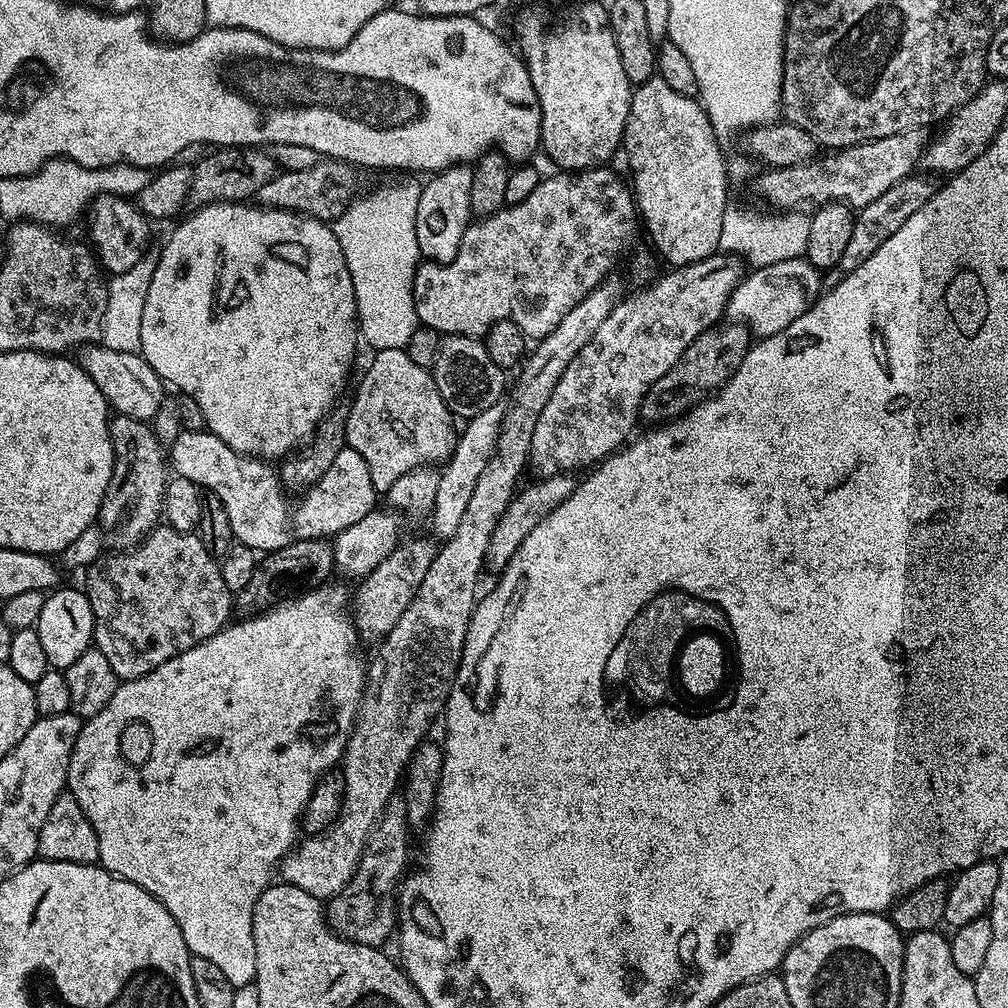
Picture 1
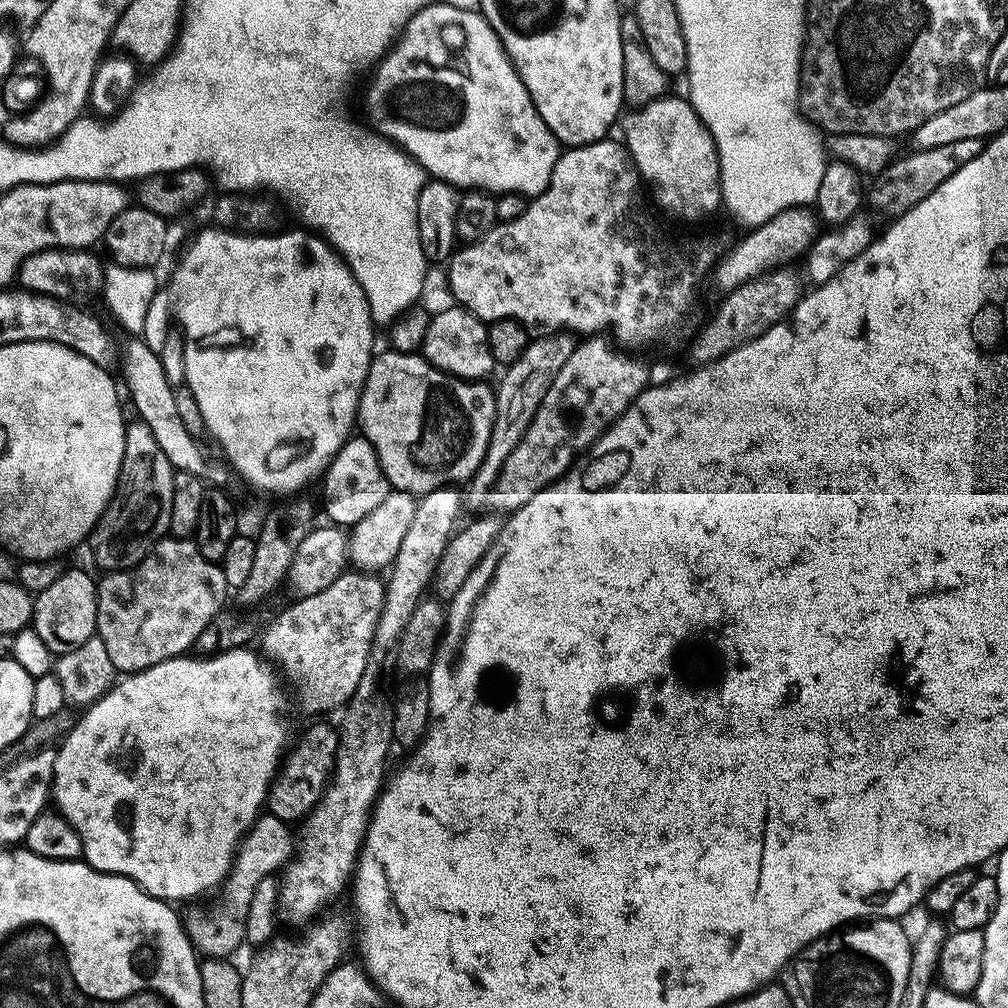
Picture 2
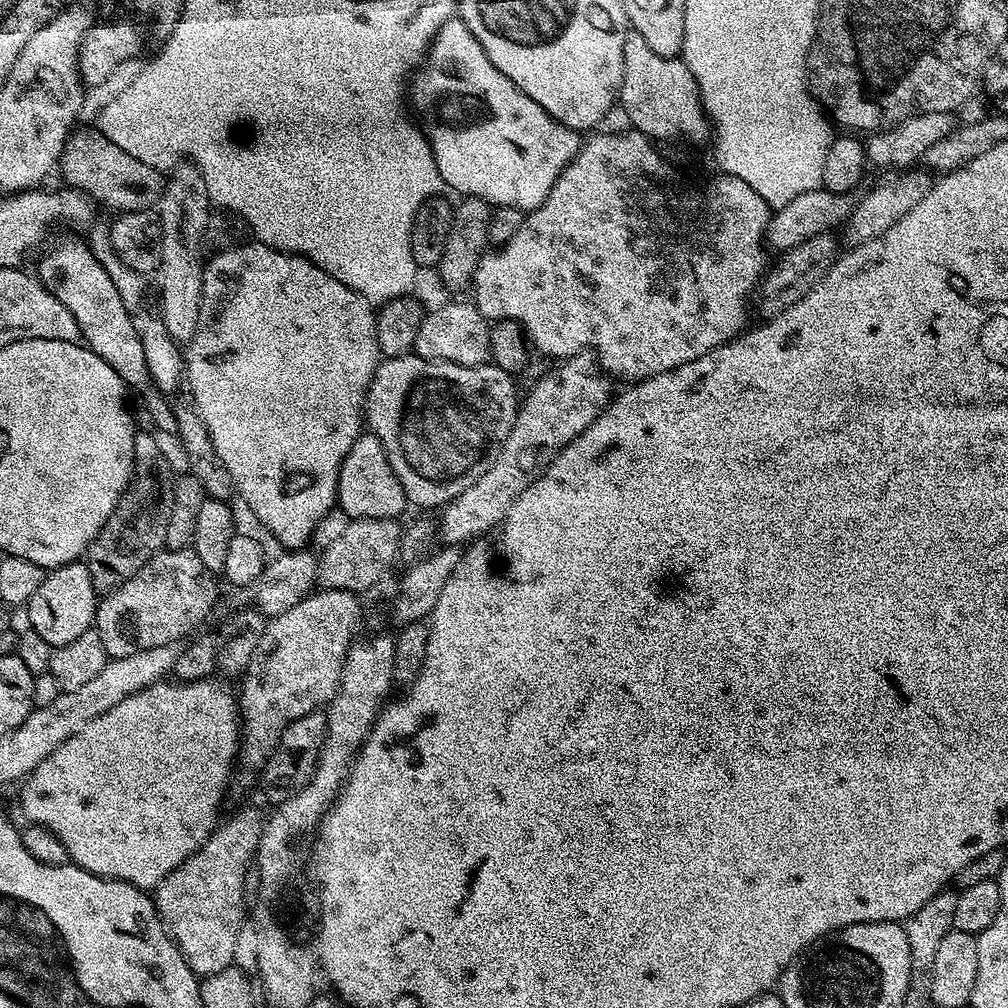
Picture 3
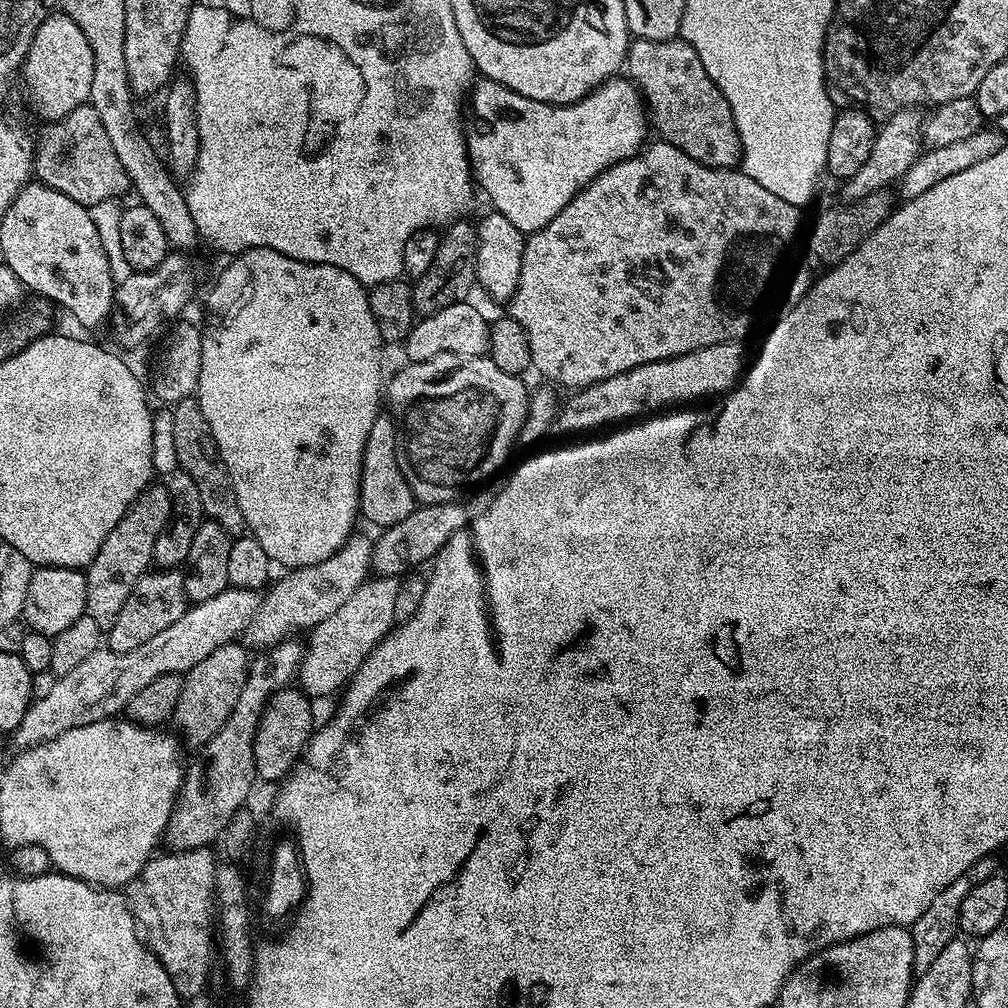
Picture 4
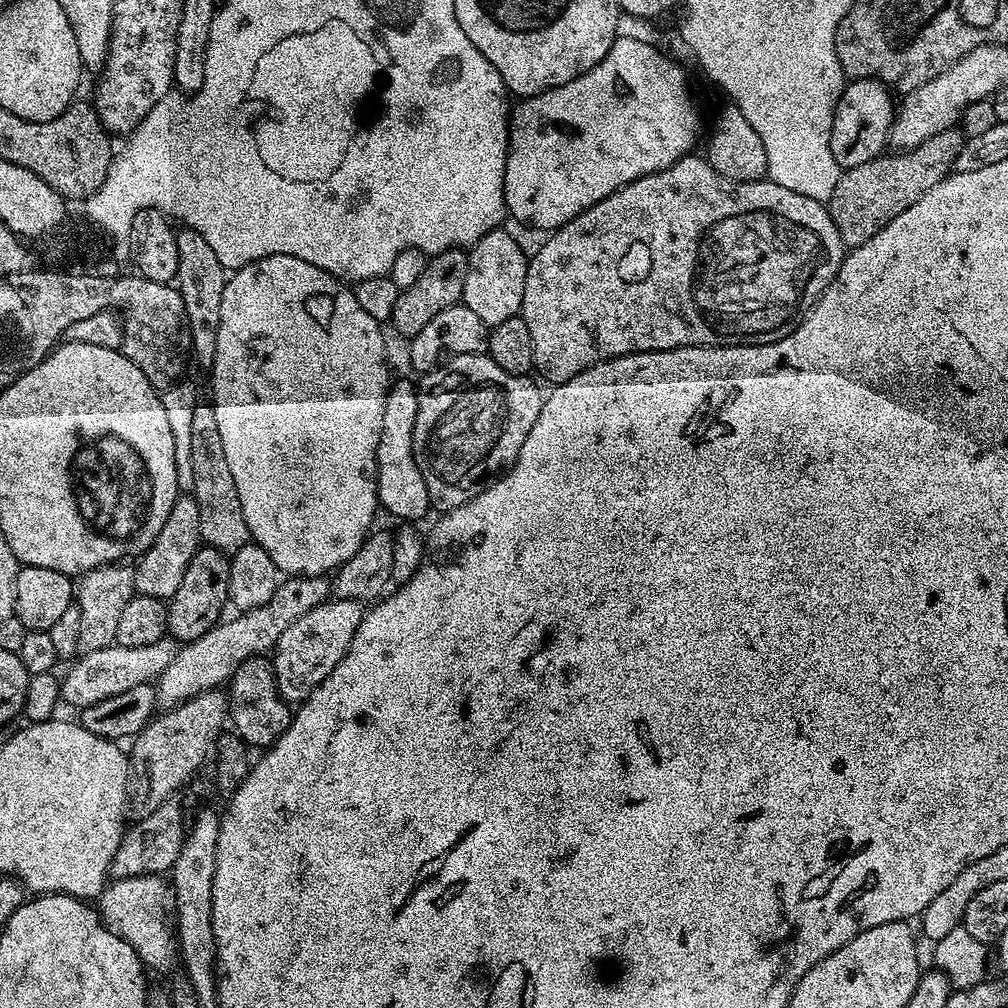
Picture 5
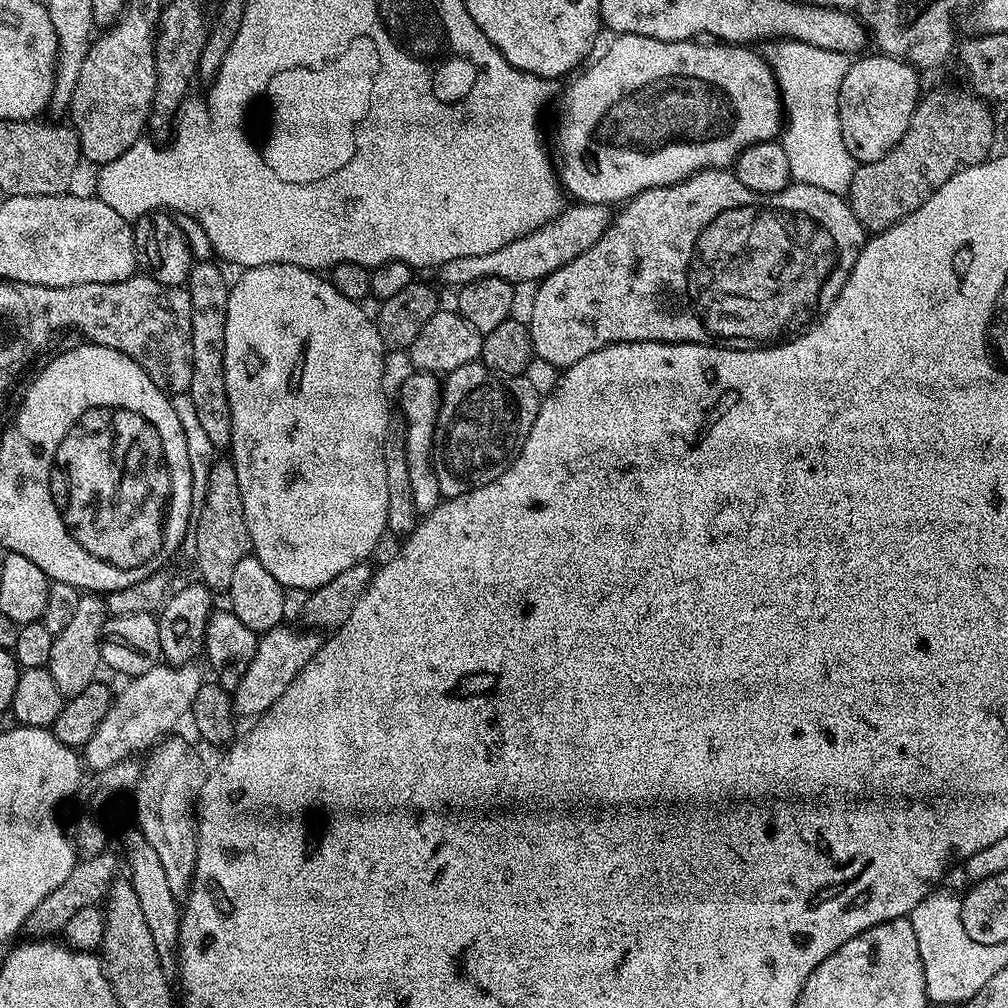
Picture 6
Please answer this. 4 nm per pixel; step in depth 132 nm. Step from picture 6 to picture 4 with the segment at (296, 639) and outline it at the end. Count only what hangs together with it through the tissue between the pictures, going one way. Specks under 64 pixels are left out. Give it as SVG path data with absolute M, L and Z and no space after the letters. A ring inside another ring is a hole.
M373 575L330 618L318 622L307 633L304 657L300 663L299 687L309 698L339 693L366 658L380 645L397 623L394 605L398 599L401 581L394 576Z

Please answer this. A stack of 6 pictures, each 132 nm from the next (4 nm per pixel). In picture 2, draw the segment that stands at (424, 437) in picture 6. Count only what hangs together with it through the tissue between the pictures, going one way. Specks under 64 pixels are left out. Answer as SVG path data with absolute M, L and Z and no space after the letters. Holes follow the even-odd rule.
M363 434L353 435L340 447L338 454L329 462L322 483L325 496L322 512L336 526L351 526L362 522L366 514L372 513L377 506L382 506L390 491L386 474L378 462L378 454L374 454L374 446L370 446Z

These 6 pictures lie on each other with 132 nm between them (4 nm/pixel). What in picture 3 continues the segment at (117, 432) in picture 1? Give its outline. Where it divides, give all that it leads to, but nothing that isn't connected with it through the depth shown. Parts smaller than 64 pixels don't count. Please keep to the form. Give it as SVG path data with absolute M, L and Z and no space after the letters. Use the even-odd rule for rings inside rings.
M137 431L128 489L121 494L118 506L114 506L110 518L106 518L106 526L102 526L86 553L90 578L97 593L113 592L122 582L134 578L149 558L164 548L166 525L170 523L170 510L174 506L173 479L174 471L168 465L163 446L150 433Z

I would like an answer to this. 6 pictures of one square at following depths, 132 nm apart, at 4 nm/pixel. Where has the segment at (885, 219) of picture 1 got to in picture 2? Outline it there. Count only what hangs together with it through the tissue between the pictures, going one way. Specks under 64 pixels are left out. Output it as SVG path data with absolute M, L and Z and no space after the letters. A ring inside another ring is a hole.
M967 139L950 142L949 145L936 146L931 150L913 151L910 156L895 159L880 174L873 179L873 186L866 194L867 205L880 214L895 218L912 209L921 200L928 197L951 174L957 172L966 162L972 161L983 148L983 141Z

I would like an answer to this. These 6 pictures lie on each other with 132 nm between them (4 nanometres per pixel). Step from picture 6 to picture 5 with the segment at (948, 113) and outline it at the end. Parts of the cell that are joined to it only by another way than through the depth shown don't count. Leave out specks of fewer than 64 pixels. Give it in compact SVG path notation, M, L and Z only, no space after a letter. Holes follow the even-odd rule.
M947 128L942 134L934 134L913 148L893 151L893 156L881 154L862 166L845 168L834 186L834 194L826 202L826 207L838 234L849 249L857 248L862 242L874 238L902 210L910 210L926 190L938 186L953 171L958 154L962 150L966 136L956 128Z

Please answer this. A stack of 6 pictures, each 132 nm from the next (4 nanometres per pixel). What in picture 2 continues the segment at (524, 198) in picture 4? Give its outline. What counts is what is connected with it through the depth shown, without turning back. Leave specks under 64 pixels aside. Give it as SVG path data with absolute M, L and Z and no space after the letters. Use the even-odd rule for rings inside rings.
M440 2L426 6L418 14L414 14L414 18L410 18L410 22L400 33L394 46L389 48L384 59L375 65L371 76L372 81L368 84L369 121L367 120L371 131L375 132L377 136L384 137L385 140L391 140L397 148L407 152L413 160L424 167L425 173L431 179L445 180L446 183L460 190L483 190L493 194L517 192L529 198L546 190L546 186L550 182L550 174L560 157L562 145L550 130L550 126L546 126L546 122L542 122L542 114L538 114L538 110L534 106L522 78L517 74L511 58L506 54L498 34L488 25L488 19L479 11L471 12L470 9L459 8L456 4L440 4Z

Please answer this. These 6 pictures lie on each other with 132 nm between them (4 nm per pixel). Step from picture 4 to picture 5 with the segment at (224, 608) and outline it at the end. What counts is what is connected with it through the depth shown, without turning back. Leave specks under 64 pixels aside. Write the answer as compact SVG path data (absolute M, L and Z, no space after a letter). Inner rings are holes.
M165 638L150 646L134 646L133 648L113 646L83 653L71 665L73 668L68 673L63 673L60 685L63 703L65 705L73 704L77 710L83 710L106 698L130 690L134 686L155 681L162 674L162 670L166 670L166 666L170 666L177 651L177 645L171 639Z

